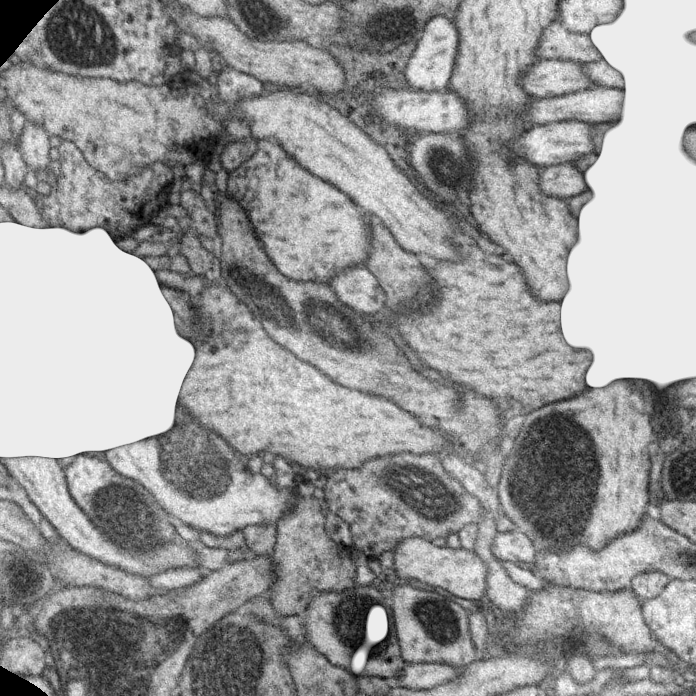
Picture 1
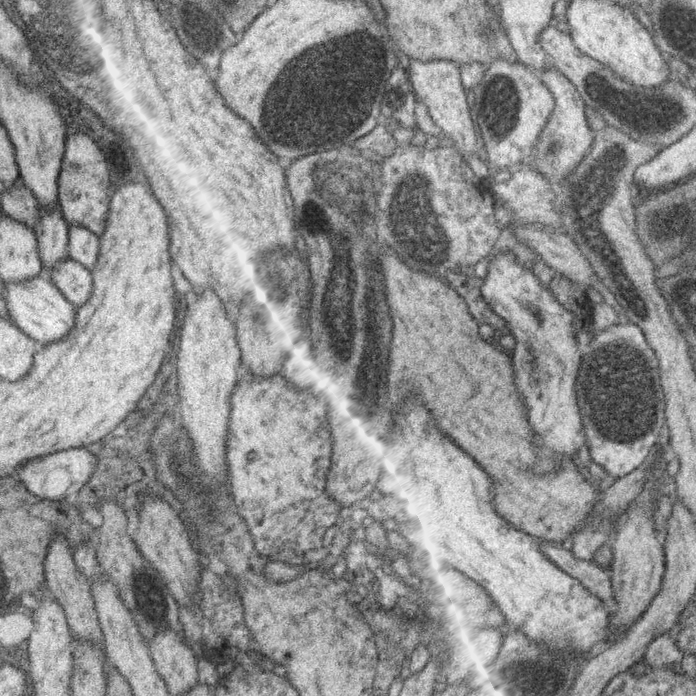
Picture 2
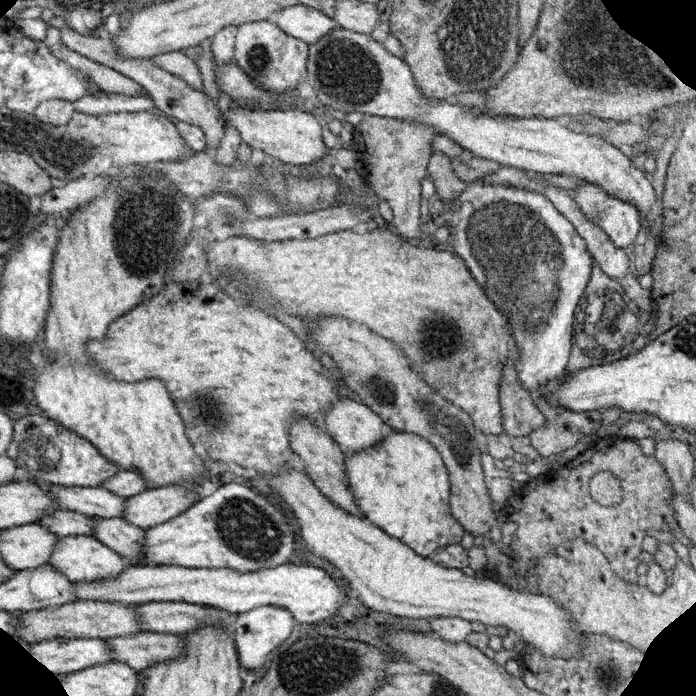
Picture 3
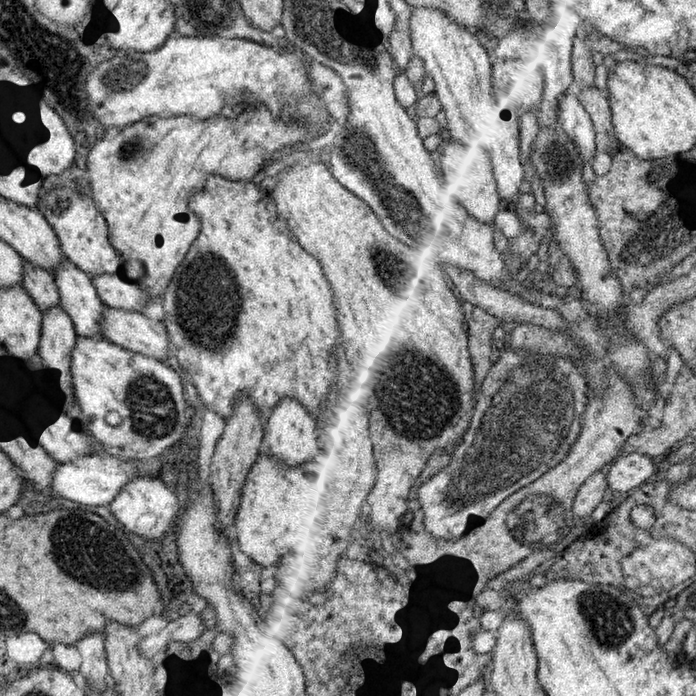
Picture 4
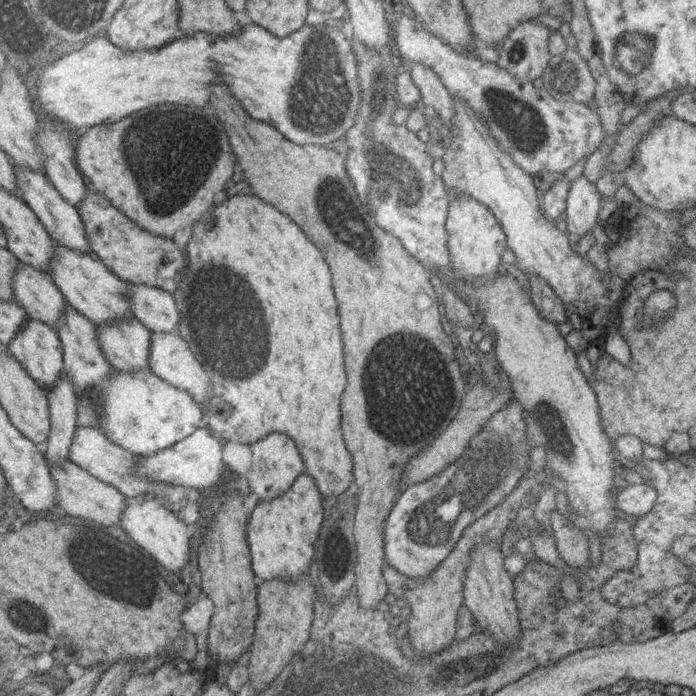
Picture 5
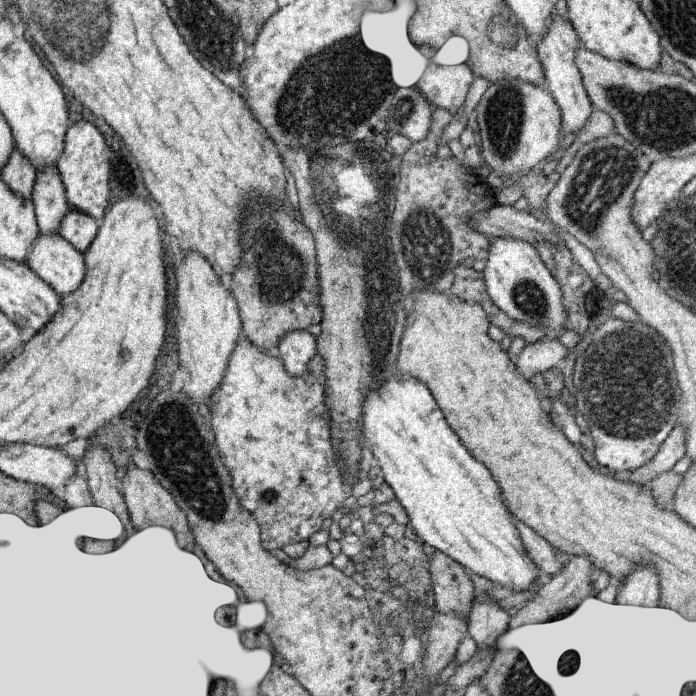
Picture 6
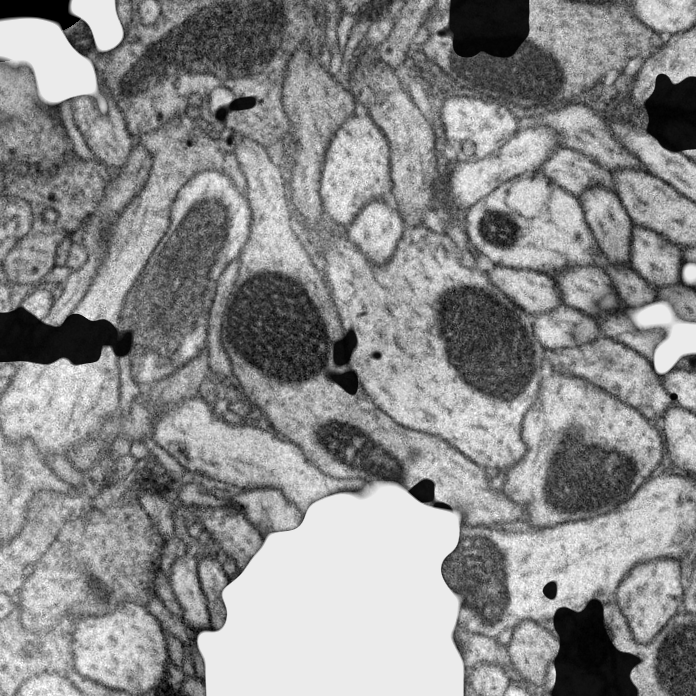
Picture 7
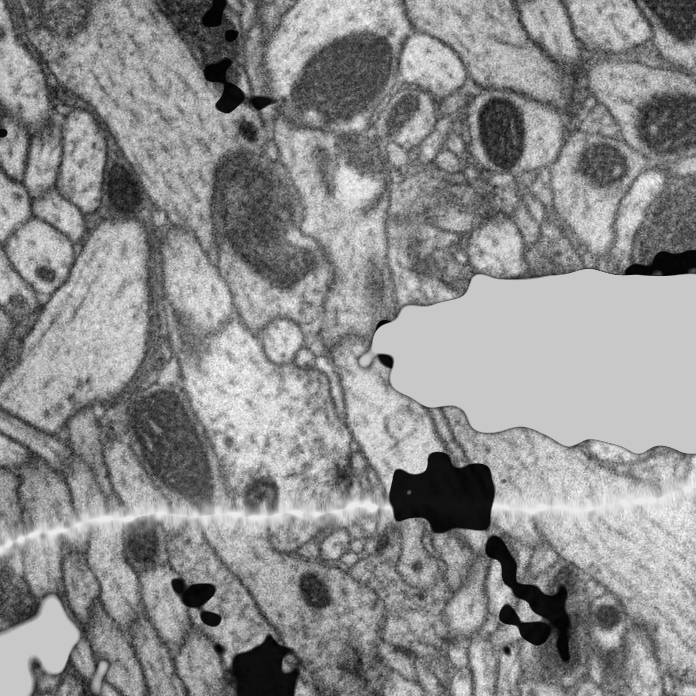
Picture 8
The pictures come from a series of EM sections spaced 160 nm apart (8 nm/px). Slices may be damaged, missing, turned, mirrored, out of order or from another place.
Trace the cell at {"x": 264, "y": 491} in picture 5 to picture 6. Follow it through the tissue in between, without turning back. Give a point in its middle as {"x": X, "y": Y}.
{"x": 295, "y": 350}

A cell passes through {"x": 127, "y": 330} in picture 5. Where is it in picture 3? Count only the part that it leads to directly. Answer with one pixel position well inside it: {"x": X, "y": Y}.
{"x": 94, "y": 501}

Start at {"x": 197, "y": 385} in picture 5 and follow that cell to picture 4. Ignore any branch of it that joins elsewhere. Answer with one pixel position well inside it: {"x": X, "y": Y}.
{"x": 143, "y": 335}

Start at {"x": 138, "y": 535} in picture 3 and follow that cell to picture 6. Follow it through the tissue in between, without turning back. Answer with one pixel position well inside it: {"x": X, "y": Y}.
{"x": 51, "y": 203}

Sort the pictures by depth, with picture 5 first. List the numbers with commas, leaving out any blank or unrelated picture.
5, 7, 4, 3, 1, 2, 6, 8

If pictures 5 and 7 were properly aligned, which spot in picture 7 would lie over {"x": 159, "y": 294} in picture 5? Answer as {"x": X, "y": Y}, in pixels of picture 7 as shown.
{"x": 544, "y": 333}

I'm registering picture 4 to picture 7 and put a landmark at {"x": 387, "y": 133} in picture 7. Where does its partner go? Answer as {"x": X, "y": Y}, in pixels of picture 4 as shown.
{"x": 240, "y": 545}

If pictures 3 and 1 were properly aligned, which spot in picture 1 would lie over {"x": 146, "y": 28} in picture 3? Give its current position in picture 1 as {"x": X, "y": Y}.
{"x": 559, "y": 662}

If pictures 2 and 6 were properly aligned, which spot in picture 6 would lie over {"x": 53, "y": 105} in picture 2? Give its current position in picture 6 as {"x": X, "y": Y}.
{"x": 51, "y": 101}

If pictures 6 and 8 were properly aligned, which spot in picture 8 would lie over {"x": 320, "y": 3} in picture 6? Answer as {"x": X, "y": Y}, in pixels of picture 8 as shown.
{"x": 313, "y": 4}

